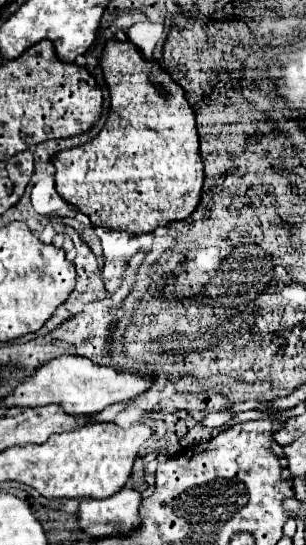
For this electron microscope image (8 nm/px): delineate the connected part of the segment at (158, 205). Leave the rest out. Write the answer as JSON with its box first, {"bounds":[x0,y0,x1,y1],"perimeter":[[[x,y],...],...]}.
{"bounds":[51,39,203,233],"perimeter":[[[109,39],[101,55],[101,69],[111,95],[111,111],[97,137],[51,157],[59,195],[85,213],[93,225],[123,229],[129,233],[149,233],[159,225],[189,217],[199,203],[203,163],[199,157],[195,113],[185,99],[185,91],[155,59],[143,57],[131,41]]]}

